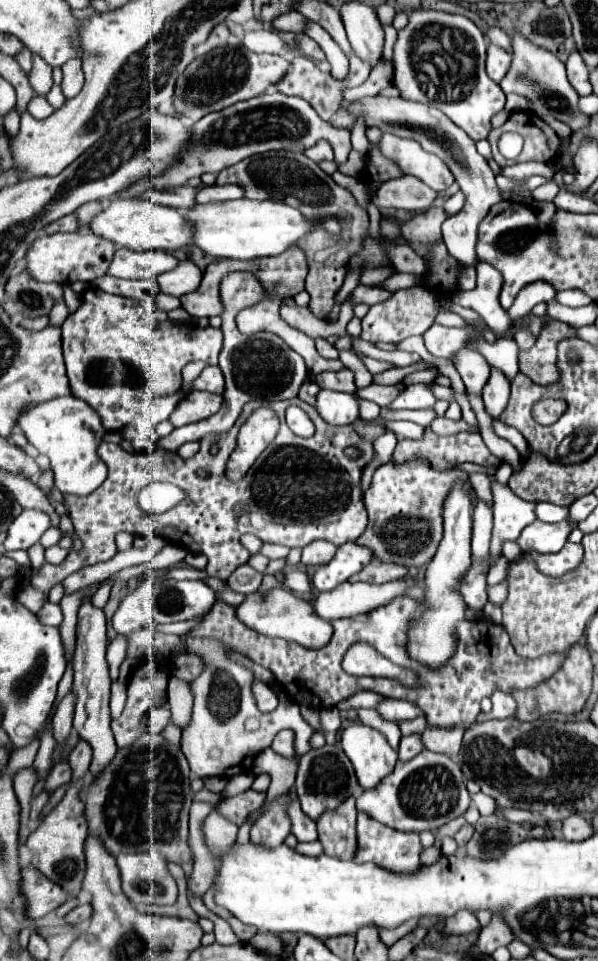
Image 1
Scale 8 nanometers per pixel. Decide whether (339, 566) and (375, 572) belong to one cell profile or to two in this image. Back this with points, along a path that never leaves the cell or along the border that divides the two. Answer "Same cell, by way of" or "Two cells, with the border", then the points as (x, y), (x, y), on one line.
Two cells, with the border (349, 582), (350, 577), (353, 574), (359, 573), (360, 571), (362, 571), (362, 569), (364, 569), (365, 566), (368, 566), (375, 560)

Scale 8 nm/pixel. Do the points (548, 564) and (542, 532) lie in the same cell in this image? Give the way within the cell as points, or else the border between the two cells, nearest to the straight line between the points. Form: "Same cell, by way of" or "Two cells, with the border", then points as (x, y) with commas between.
Two cells, with the border (527, 554), (531, 550), (536, 550), (539, 554), (556, 554), (569, 540)

